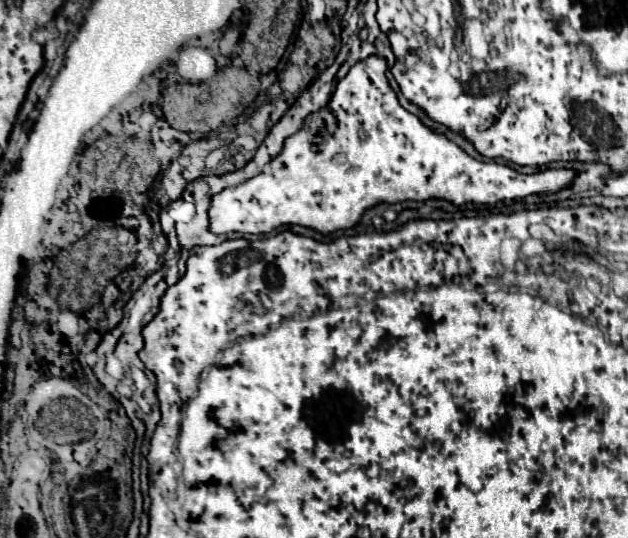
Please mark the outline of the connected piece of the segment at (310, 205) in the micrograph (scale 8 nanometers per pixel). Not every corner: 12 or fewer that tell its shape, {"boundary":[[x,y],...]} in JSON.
{"boundary":[[386,60],[266,170],[214,194],[212,234],[330,236],[376,204],[496,204],[572,186],[472,158],[404,110]]}

